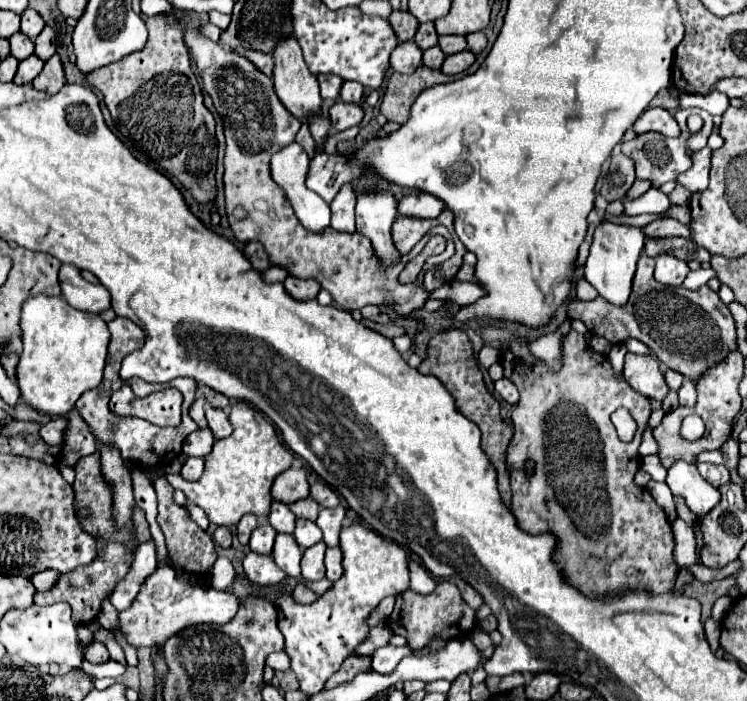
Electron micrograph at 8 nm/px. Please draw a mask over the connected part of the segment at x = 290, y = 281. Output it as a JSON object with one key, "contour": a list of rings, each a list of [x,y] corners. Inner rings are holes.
{"contour":[[[288,277],[284,281],[286,291],[298,299],[298,301],[306,301],[306,299],[316,299],[318,291],[320,291],[320,283],[318,281],[308,281],[308,279],[298,279],[298,277]]]}

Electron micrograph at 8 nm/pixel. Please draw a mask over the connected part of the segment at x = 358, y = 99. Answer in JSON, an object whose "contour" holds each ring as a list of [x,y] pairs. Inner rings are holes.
{"contour":[[[344,81],[342,85],[342,93],[340,99],[346,103],[362,103],[362,95],[364,95],[364,87],[356,81]]]}

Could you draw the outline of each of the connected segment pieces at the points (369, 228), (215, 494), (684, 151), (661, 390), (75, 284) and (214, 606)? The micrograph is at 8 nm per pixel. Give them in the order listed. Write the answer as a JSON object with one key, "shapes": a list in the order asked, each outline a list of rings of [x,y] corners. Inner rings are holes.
{"shapes":[[[[384,189],[360,191],[358,203],[356,203],[358,233],[366,235],[372,241],[376,255],[382,257],[382,261],[390,261],[390,263],[396,263],[400,257],[390,237],[390,227],[398,217],[396,205],[398,201],[394,193]]],[[[234,403],[228,415],[234,431],[226,439],[218,439],[212,447],[212,453],[204,457],[204,473],[196,483],[182,481],[180,474],[166,473],[168,483],[174,489],[184,491],[190,503],[202,507],[214,525],[236,525],[242,515],[252,513],[256,517],[268,517],[268,509],[272,503],[270,487],[276,475],[286,471],[294,457],[292,451],[286,449],[272,423],[248,403]]],[[[678,109],[678,111],[674,113],[674,119],[676,119],[678,125],[680,125],[680,137],[676,137],[676,139],[670,139],[670,137],[664,137],[664,135],[660,135],[660,133],[648,131],[648,133],[636,135],[632,141],[622,143],[622,153],[624,153],[626,157],[630,157],[630,159],[636,163],[636,177],[638,177],[638,179],[648,179],[648,181],[652,181],[652,185],[654,185],[656,189],[662,187],[662,185],[668,183],[668,181],[676,181],[676,177],[678,177],[680,173],[684,173],[684,171],[692,165],[692,159],[690,159],[688,151],[700,151],[702,147],[706,147],[706,141],[708,141],[710,133],[712,133],[712,127],[714,127],[712,115],[706,113],[706,111],[702,111],[702,109]],[[692,113],[696,113],[696,115],[700,115],[700,117],[704,119],[704,127],[702,127],[698,133],[690,133],[688,127],[686,127],[686,119],[688,119],[688,115],[692,115]]],[[[626,353],[624,367],[626,367],[626,381],[632,389],[656,401],[662,401],[666,397],[668,385],[660,371],[660,361],[652,353],[648,355]]],[[[74,265],[60,267],[60,287],[66,301],[88,313],[102,313],[110,309],[110,293],[104,285],[92,285],[80,277],[80,271]]],[[[158,563],[156,573],[146,579],[134,603],[126,611],[120,611],[118,629],[122,631],[126,643],[132,645],[134,649],[140,649],[140,647],[150,649],[150,647],[162,645],[168,637],[172,637],[174,633],[190,625],[200,625],[200,623],[224,625],[236,615],[236,611],[238,611],[236,593],[216,591],[210,587],[206,589],[204,585],[182,583],[176,579],[174,569]]]]}

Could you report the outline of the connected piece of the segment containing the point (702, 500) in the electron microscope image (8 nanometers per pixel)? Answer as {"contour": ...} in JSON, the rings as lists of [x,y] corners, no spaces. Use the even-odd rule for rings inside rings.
{"contour":[[[674,461],[666,475],[666,485],[672,489],[674,495],[680,495],[686,499],[690,511],[700,519],[704,513],[712,509],[720,501],[720,493],[716,487],[712,487],[702,475],[698,473],[694,463],[686,461]]]}

